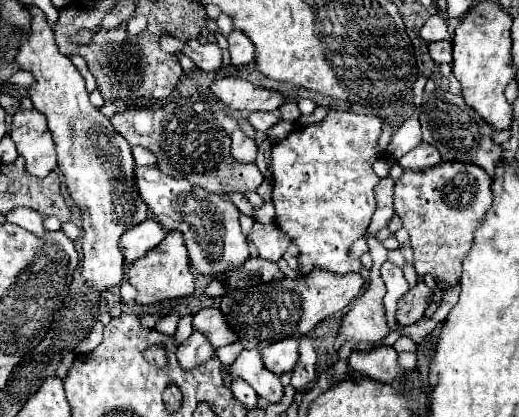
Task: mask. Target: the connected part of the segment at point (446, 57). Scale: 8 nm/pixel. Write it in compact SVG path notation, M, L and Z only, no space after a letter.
M440 40L440 42L430 42L428 52L434 62L438 64L450 64L452 62L452 44L450 40Z

